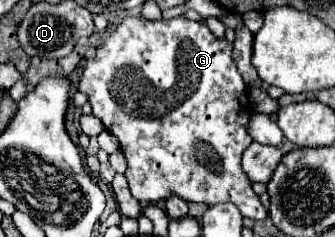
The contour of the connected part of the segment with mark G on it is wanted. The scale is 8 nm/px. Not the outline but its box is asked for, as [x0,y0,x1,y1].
[79,17,269,221]

